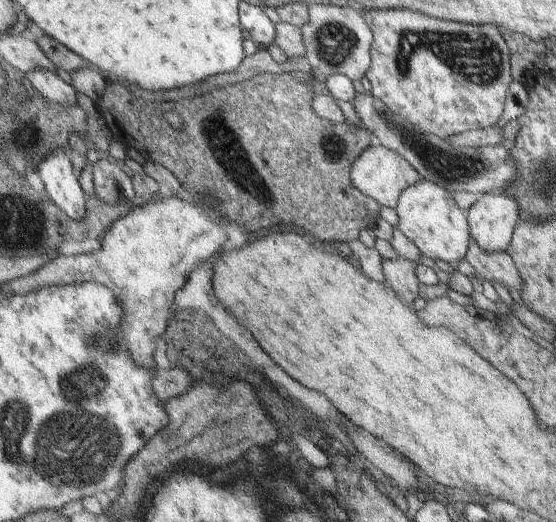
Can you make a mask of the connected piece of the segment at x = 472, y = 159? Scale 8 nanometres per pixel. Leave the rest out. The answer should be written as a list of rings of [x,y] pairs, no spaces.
[[[355,93],[350,101],[359,122],[374,138],[376,144],[399,154],[422,179],[445,188],[450,196],[454,192],[502,193],[508,182],[517,180],[517,168],[511,161],[509,150],[501,144],[476,149],[464,145],[454,146],[428,130],[410,125],[398,113],[393,113],[382,101],[370,93]]]

